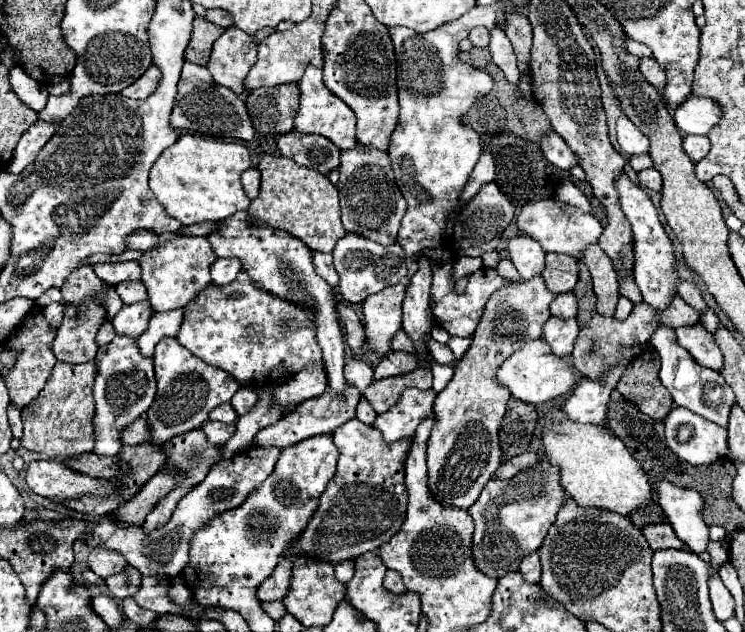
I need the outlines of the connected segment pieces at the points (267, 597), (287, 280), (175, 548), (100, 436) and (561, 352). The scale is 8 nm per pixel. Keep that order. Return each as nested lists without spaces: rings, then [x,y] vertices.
[[[283,558],[279,562],[279,566],[273,570],[273,574],[259,586],[257,598],[261,602],[283,600],[287,590],[289,590],[289,586],[291,586],[291,570],[293,570],[293,560],[291,558]]]
[[[237,212],[223,222],[217,224],[217,228],[207,234],[207,240],[217,254],[217,258],[239,258],[241,270],[249,274],[255,288],[265,290],[277,298],[283,298],[293,304],[301,304],[303,310],[313,312],[313,324],[317,330],[317,342],[323,350],[323,362],[329,376],[329,388],[335,392],[341,392],[345,388],[345,344],[343,344],[343,332],[337,316],[337,296],[333,288],[315,272],[313,268],[313,252],[295,236],[291,236],[285,230],[271,228],[267,224],[251,224],[249,212]]]
[[[251,446],[245,452],[239,452],[237,456],[221,460],[217,466],[213,466],[207,478],[197,488],[193,488],[185,498],[181,498],[177,510],[173,512],[173,518],[159,530],[147,534],[141,526],[123,526],[115,514],[109,514],[91,528],[91,532],[85,538],[85,544],[89,548],[103,548],[123,554],[127,564],[137,568],[143,576],[161,574],[175,578],[181,574],[181,568],[185,568],[185,562],[189,560],[189,538],[193,536],[193,532],[215,514],[221,514],[225,510],[231,510],[233,506],[243,504],[243,500],[273,472],[277,458],[279,450],[275,446],[271,448]]]
[[[115,336],[111,344],[101,346],[97,352],[97,376],[95,376],[95,454],[99,456],[117,456],[121,450],[121,440],[117,440],[117,434],[121,434],[123,428],[127,428],[133,420],[137,420],[141,414],[147,412],[147,408],[153,402],[157,384],[153,374],[153,360],[143,356],[139,352],[137,340],[127,336]]]
[[[551,316],[551,318],[545,322],[543,338],[547,340],[547,344],[553,348],[553,352],[555,352],[557,356],[567,358],[567,356],[573,352],[573,344],[575,344],[577,332],[579,332],[579,324],[577,324],[575,318],[563,320],[563,318]]]

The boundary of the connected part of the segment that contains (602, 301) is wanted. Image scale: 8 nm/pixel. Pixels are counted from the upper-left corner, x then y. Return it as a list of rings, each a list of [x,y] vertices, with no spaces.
[[[597,244],[589,246],[581,260],[587,264],[593,278],[593,290],[597,296],[597,312],[601,316],[613,316],[617,300],[619,300],[619,284],[617,284],[617,274],[613,272],[611,260]]]

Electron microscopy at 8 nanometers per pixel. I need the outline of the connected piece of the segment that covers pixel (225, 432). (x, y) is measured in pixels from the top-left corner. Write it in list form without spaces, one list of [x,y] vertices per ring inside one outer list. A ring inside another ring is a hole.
[[[207,422],[203,426],[203,432],[207,434],[209,442],[221,446],[221,444],[225,444],[235,434],[235,426],[237,426],[237,422],[231,422],[231,424],[225,424],[225,422]]]

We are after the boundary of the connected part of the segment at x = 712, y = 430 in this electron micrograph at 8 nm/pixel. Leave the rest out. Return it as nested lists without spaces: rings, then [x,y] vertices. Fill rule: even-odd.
[[[681,406],[673,408],[669,416],[665,418],[665,440],[667,446],[685,462],[693,466],[701,464],[713,464],[715,460],[723,458],[727,454],[727,430],[713,424],[711,420],[705,420]]]

